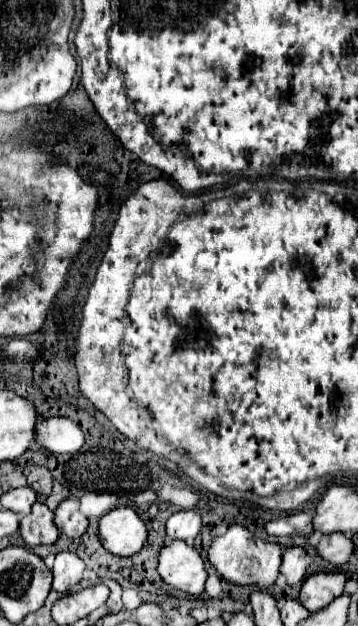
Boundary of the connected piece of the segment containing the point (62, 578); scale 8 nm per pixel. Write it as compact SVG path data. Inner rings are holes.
M59 552L51 570L53 570L53 590L65 594L71 588L75 588L77 582L83 578L85 564L77 554Z

